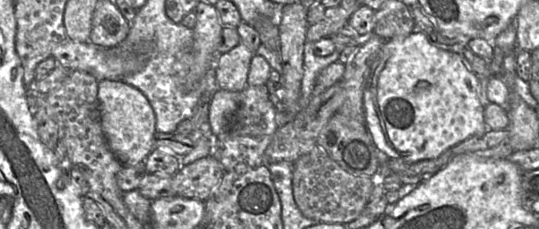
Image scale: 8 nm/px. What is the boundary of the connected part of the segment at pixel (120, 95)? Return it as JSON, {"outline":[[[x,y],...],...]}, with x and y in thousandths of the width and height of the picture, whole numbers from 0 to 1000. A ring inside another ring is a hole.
{"outline":[[[187,349],[182,362],[182,454],[187,550],[200,642],[228,725],[267,707],[286,646],[288,493],[269,415],[226,349]]]}

